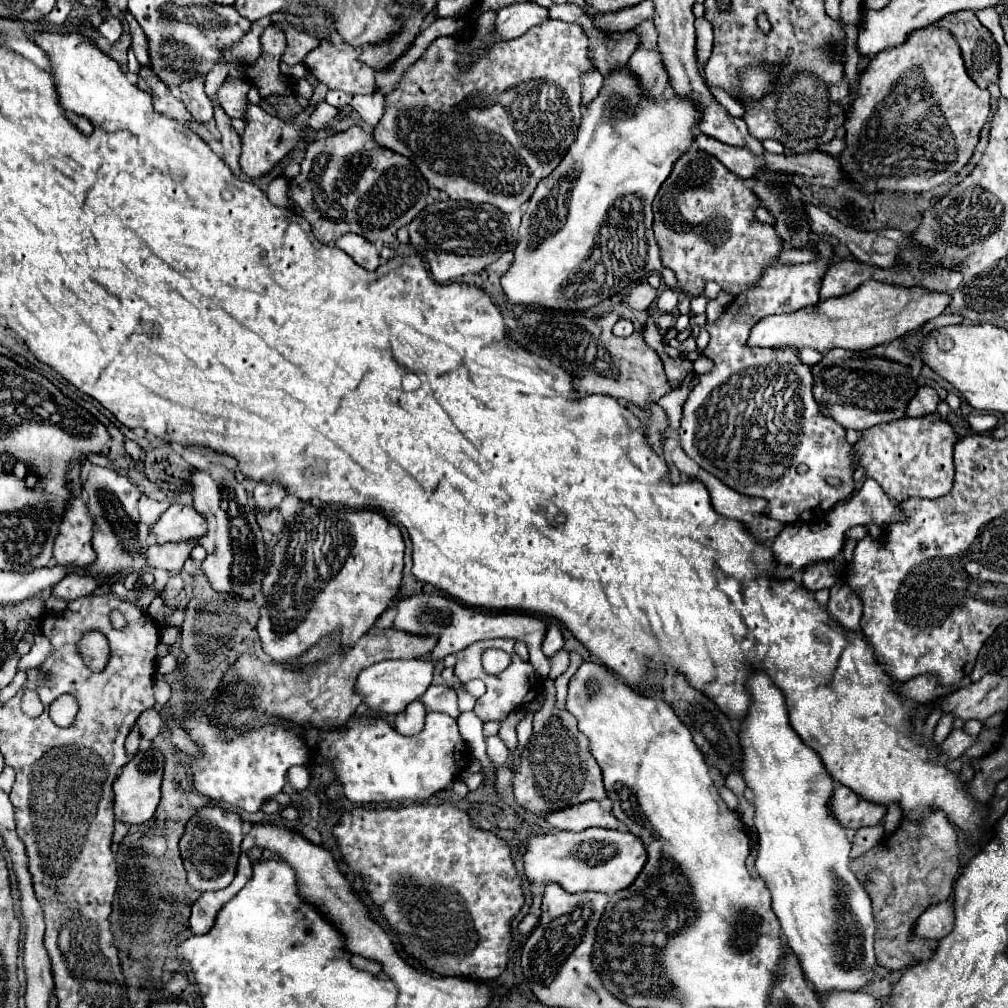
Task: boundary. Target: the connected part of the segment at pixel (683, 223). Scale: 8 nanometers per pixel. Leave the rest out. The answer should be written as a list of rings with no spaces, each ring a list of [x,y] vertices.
[[[690,149],[678,159],[674,165],[670,179],[660,187],[652,209],[654,209],[654,237],[660,247],[662,265],[672,269],[678,281],[678,289],[686,295],[702,295],[706,281],[716,281],[724,291],[738,295],[750,289],[766,267],[776,261],[778,251],[782,249],[782,241],[770,225],[756,221],[754,211],[758,209],[758,199],[754,199],[754,191],[750,191],[738,175],[730,173],[718,159],[706,157],[700,149]]]

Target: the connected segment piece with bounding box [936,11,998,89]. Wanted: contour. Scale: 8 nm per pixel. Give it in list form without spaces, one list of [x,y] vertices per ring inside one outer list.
[[[972,11],[950,13],[936,25],[954,35],[960,45],[966,71],[980,89],[986,89],[998,79],[998,45]]]

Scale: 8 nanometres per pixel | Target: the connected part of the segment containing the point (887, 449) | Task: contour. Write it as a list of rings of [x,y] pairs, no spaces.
[[[938,411],[924,417],[904,417],[896,423],[874,425],[862,431],[862,439],[854,445],[858,449],[856,467],[862,465],[866,477],[878,481],[892,501],[904,501],[910,497],[936,499],[952,489],[954,443],[956,433]]]

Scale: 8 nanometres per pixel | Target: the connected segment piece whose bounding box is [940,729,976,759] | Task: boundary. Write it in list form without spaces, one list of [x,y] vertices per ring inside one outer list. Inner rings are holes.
[[[958,729],[958,731],[952,731],[940,747],[942,747],[942,753],[946,753],[948,759],[958,759],[974,741],[976,741],[974,737],[966,735],[962,729]]]

